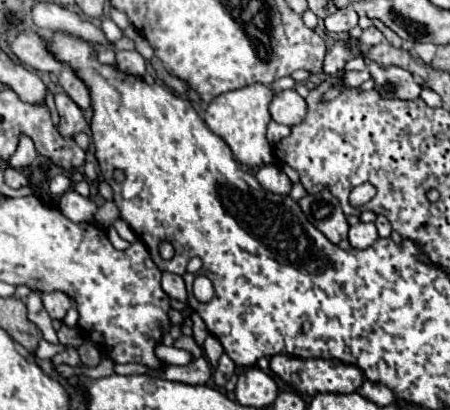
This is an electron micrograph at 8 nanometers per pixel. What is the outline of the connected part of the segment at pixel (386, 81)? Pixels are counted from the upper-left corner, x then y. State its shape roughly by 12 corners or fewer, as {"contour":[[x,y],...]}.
{"contour":[[370,63],[382,97],[416,99],[422,87],[396,65]]}

